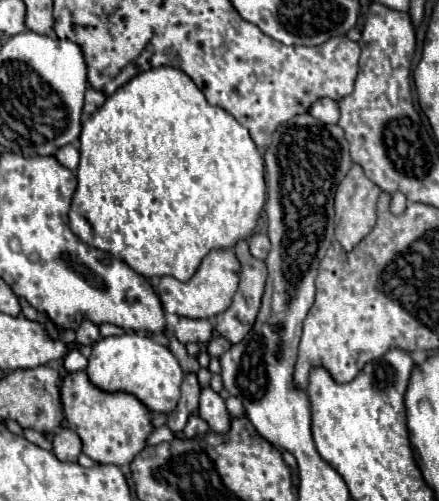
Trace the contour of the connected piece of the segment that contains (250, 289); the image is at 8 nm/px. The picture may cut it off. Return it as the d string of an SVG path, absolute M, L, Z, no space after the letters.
M244 240L234 246L234 252L242 266L240 286L230 308L216 316L216 330L232 344L240 342L254 326L266 282L266 264L248 252L248 244Z

